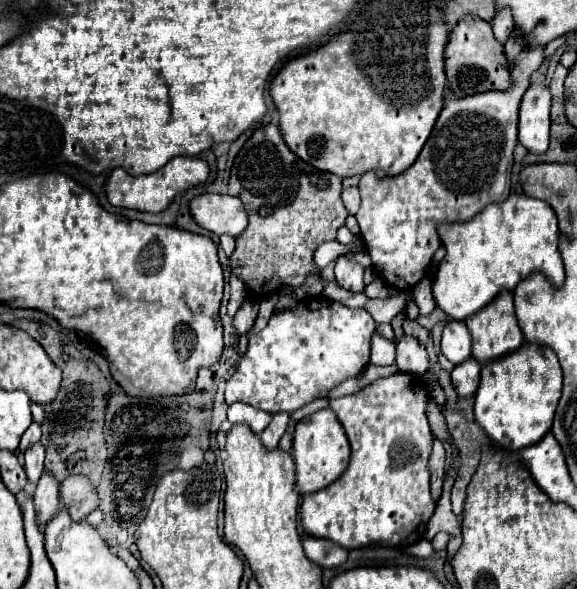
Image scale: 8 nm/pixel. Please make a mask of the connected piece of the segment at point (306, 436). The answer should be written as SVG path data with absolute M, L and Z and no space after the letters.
M323 408L297 422L295 432L293 432L293 460L295 460L295 468L297 468L297 490L303 496L311 494L315 490L323 490L335 478L339 478L341 472L347 468L349 440L345 436L341 422L337 420L337 416L331 408Z

